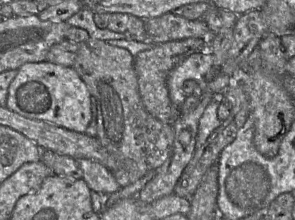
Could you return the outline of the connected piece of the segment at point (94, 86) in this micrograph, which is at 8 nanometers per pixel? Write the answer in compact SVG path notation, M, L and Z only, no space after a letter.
M89 38L79 44L73 64L96 101L97 140L123 162L123 168L113 173L121 187L133 184L149 171L159 169L170 156L175 137L173 124L161 122L144 107L134 61L128 50Z

